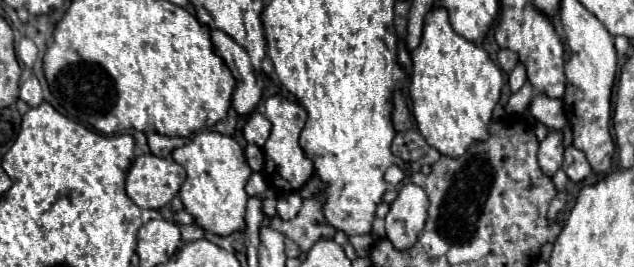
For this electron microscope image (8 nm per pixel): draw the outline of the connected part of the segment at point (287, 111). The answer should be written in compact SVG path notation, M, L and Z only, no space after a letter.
M275 94L265 100L265 116L271 122L271 136L263 146L265 152L265 168L263 174L267 184L279 192L297 192L301 190L303 182L313 176L313 160L305 154L299 144L299 134L307 122L307 112L301 104L287 100L283 94Z

